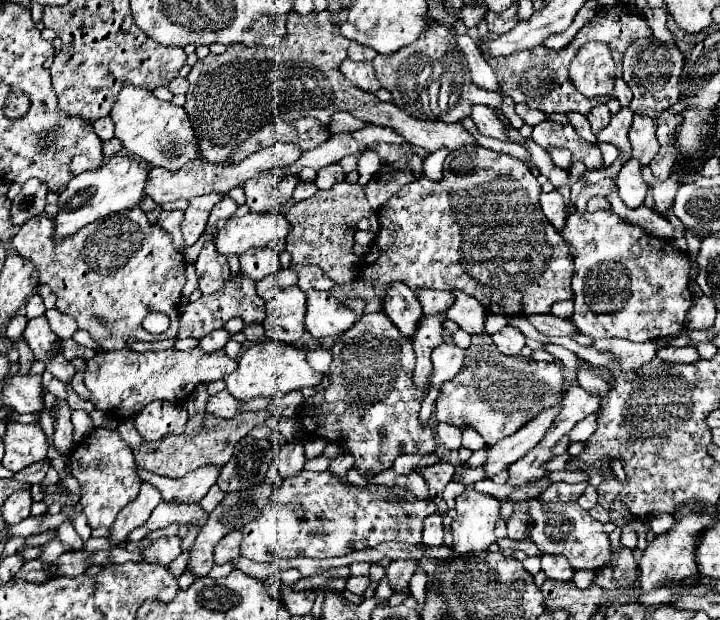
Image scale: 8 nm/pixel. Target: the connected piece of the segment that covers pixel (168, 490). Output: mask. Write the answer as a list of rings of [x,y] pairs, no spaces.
[[[137,467],[137,473],[141,479],[155,485],[165,501],[179,501],[179,503],[199,503],[209,487],[217,481],[221,467],[199,467],[197,471],[191,471],[185,477],[169,479],[153,475],[141,467]]]

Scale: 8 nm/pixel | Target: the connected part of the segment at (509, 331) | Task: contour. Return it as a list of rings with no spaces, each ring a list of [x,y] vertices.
[[[503,327],[499,333],[493,335],[493,343],[497,345],[497,349],[505,355],[519,355],[521,349],[525,347],[525,335],[517,329],[517,327]]]

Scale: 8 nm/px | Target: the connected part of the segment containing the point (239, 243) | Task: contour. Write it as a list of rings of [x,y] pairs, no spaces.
[[[247,213],[225,223],[215,245],[221,255],[241,255],[251,247],[265,247],[271,241],[285,239],[291,231],[289,221],[277,213]]]

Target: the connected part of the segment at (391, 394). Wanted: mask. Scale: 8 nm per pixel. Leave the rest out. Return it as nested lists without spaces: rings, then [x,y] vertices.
[[[365,313],[349,331],[345,331],[331,349],[333,363],[331,363],[331,385],[305,399],[301,423],[309,437],[325,437],[331,443],[343,445],[347,451],[355,455],[355,469],[359,471],[373,471],[379,473],[393,465],[395,457],[401,453],[431,453],[435,451],[433,431],[419,423],[417,413],[421,401],[427,395],[425,391],[417,391],[413,387],[413,367],[415,367],[415,353],[413,341],[393,325],[393,321],[385,313]]]

